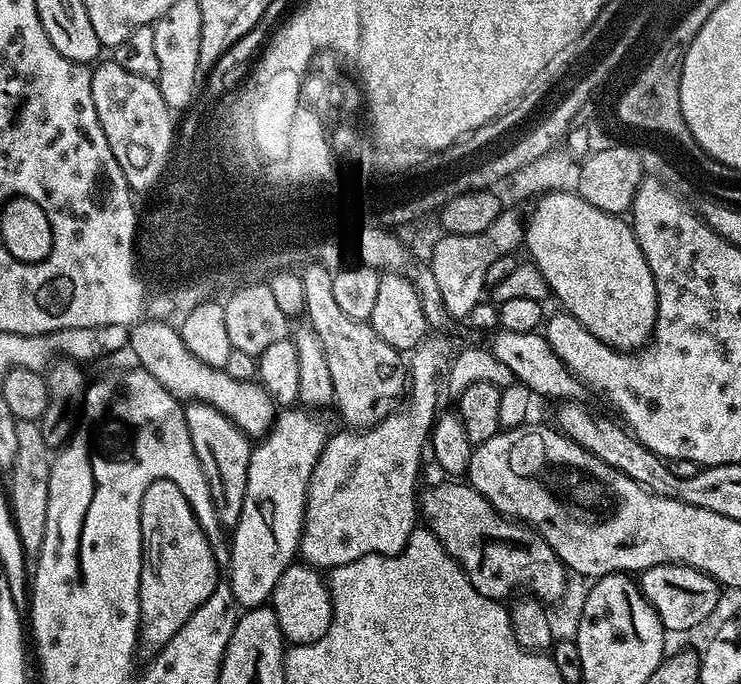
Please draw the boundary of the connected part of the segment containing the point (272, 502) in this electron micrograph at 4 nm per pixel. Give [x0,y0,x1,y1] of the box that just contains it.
[226,410,326,610]

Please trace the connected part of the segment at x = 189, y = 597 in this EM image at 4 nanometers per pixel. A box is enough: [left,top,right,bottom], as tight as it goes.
[138,480,216,650]

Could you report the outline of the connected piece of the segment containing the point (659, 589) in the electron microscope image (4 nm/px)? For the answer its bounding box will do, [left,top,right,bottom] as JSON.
[638,564,720,633]

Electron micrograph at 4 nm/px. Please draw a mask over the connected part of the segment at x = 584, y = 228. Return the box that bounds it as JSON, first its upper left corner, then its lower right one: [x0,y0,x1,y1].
[526,191,656,353]

